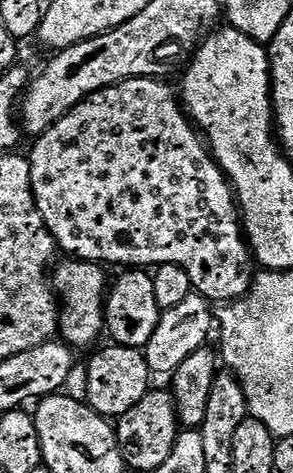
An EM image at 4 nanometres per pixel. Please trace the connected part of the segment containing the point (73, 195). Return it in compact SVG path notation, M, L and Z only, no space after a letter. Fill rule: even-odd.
M151 76L128 78L117 82L105 90L95 92L75 108L71 108L50 130L36 135L34 142L37 143L34 144L33 151L28 151L27 157L31 168L31 188L35 196L35 204L43 216L43 224L49 230L49 235L60 249L62 246L69 253L66 255L82 262L98 264L118 262L121 268L156 268L167 264L182 266L191 280L194 291L202 294L213 304L218 304L217 302L225 304L230 300L244 298L249 293L251 279L254 277L253 270L255 271L249 247L247 246L244 250L217 250L217 246L221 246L221 242L217 242L217 238L221 238L221 234L225 234L225 230L233 230L233 226L243 226L233 187L221 173L221 167L214 162L206 139L202 137L188 113L183 109L178 91L174 87L172 90L167 83L160 82L159 79L151 78Z

